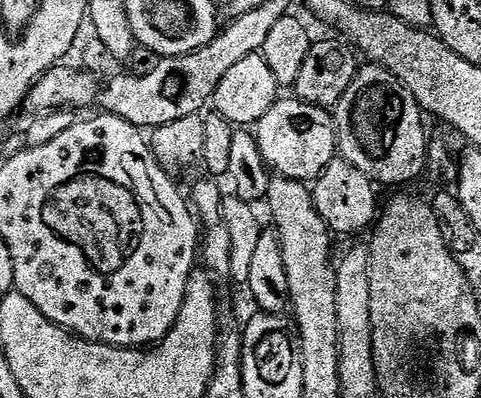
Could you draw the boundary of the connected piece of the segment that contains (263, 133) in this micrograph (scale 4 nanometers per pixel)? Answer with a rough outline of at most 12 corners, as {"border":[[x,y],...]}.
{"border":[[277,99],[254,130],[279,177],[316,181],[338,154],[329,111]]}

